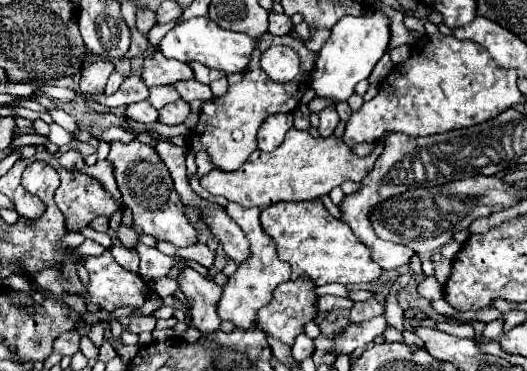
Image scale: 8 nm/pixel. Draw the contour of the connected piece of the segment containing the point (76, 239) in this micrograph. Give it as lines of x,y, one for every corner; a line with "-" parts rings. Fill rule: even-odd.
69,232
69,234
65,234
63,238
61,238
61,242
57,244
57,252
59,250
67,250
67,248
77,248
79,244
83,244
83,236
81,234
77,234
77,232

